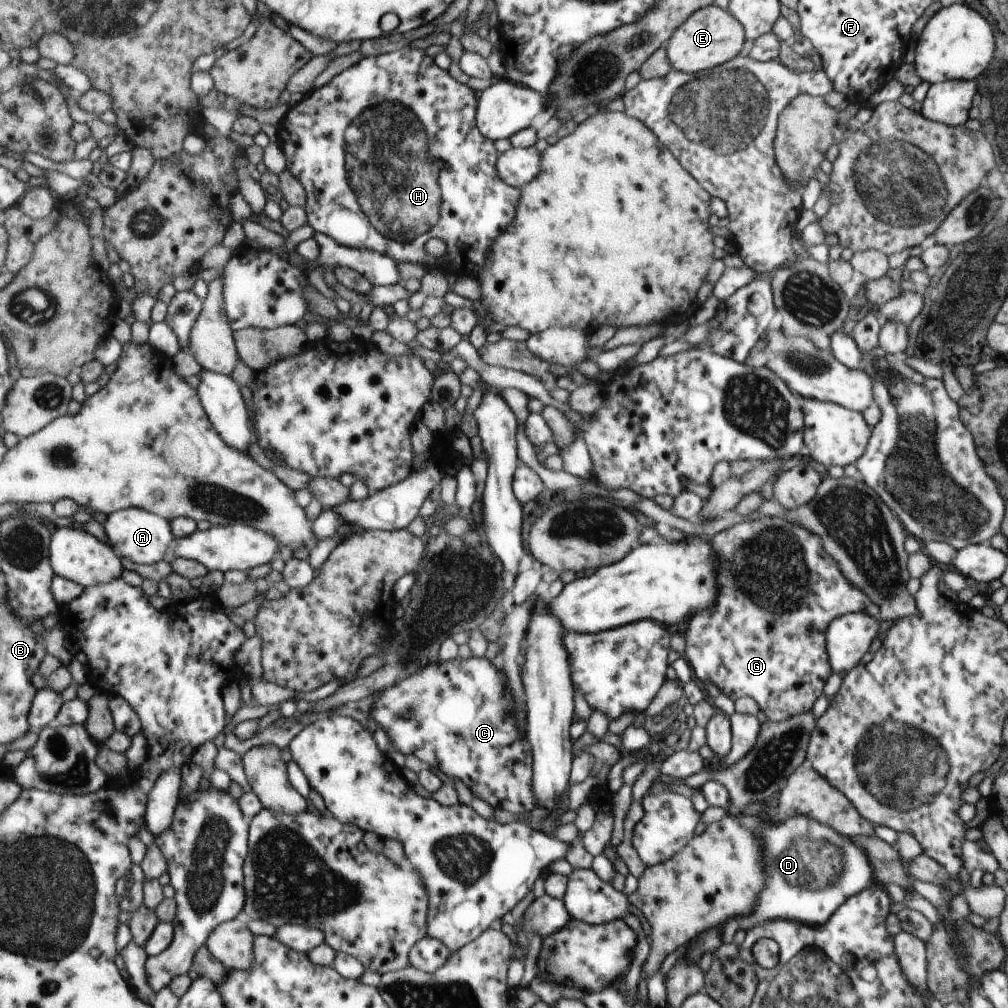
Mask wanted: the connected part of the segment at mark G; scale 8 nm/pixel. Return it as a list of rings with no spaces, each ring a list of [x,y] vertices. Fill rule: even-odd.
[[[761,517],[760,519],[751,520],[750,522],[741,522],[715,534],[709,541],[709,546],[713,546],[713,552],[717,556],[717,598],[713,602],[713,606],[705,608],[705,610],[695,610],[687,621],[687,630],[683,632],[685,639],[684,653],[686,662],[689,664],[694,679],[698,683],[713,684],[721,693],[732,701],[741,696],[749,696],[757,703],[758,710],[765,714],[765,718],[769,722],[779,722],[779,720],[787,720],[795,716],[795,714],[803,714],[807,712],[816,702],[816,698],[822,694],[825,680],[831,674],[831,666],[827,662],[827,654],[825,654],[825,629],[829,626],[829,622],[833,618],[839,618],[852,612],[863,612],[875,620],[880,619],[880,610],[855,586],[851,586],[845,576],[839,572],[837,562],[825,554],[819,536],[807,532],[805,528],[797,526],[797,524],[789,524],[783,517]]]

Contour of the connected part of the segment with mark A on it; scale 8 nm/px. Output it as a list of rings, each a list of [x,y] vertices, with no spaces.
[[[142,508],[118,510],[107,516],[104,525],[105,532],[109,536],[109,543],[120,554],[120,557],[132,560],[137,564],[152,565],[161,562],[165,558],[167,550],[171,548],[171,542],[176,540],[172,521]]]

